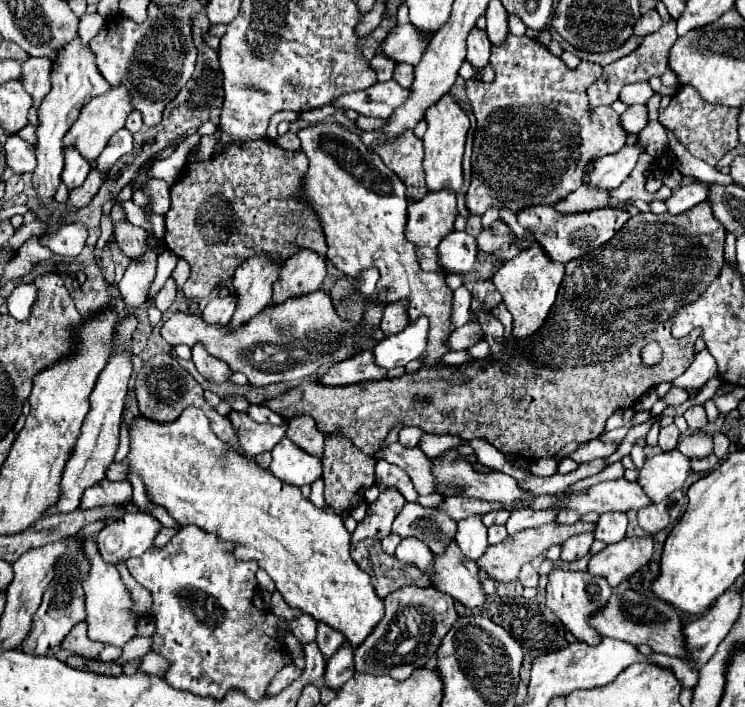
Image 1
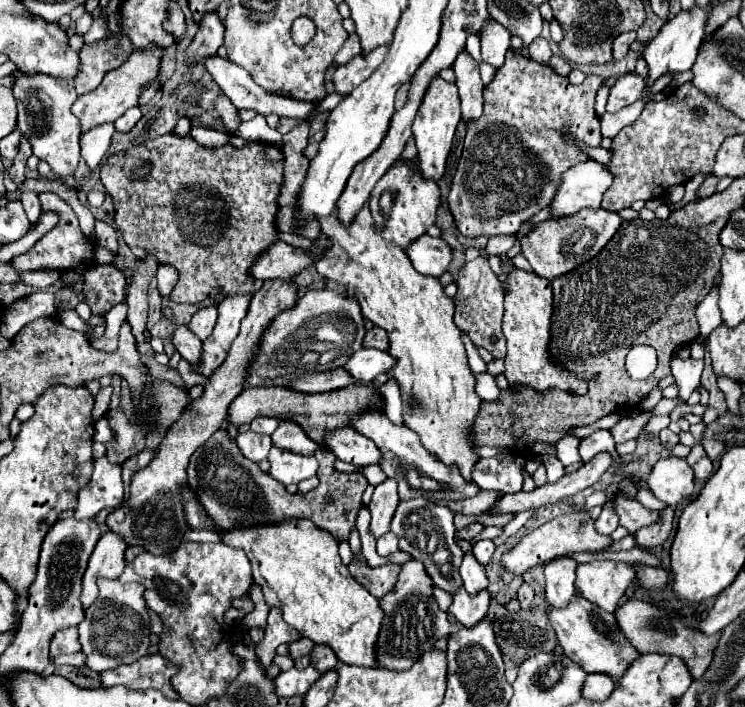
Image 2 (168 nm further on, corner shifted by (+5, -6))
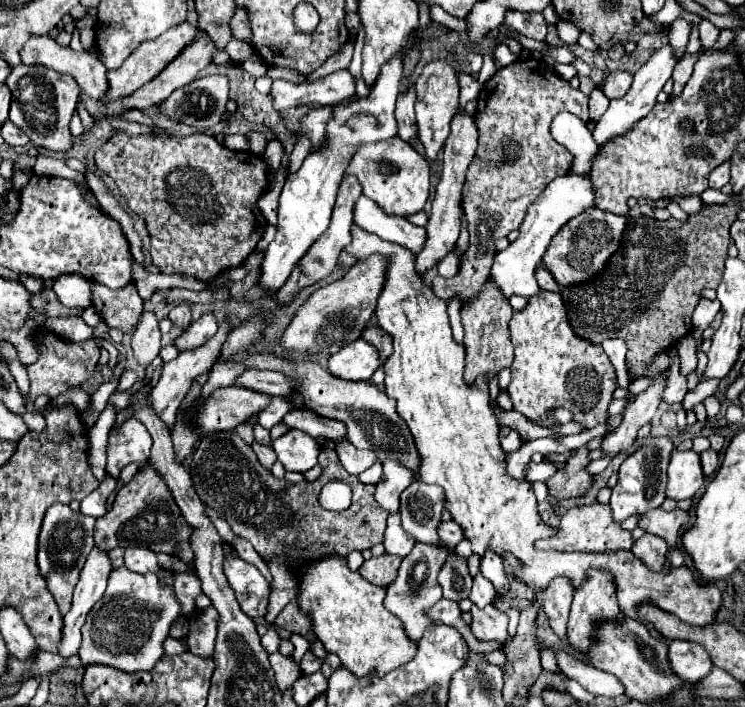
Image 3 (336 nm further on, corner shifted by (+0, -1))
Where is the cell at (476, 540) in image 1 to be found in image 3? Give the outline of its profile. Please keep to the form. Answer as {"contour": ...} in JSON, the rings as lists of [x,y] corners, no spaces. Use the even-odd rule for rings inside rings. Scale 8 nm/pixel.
{"contour":[[[478,573],[474,577],[474,585],[472,585],[472,591],[470,591],[470,597],[468,597],[476,607],[484,607],[484,605],[490,605],[492,599],[494,599],[494,585],[492,581],[488,581],[482,573]]]}

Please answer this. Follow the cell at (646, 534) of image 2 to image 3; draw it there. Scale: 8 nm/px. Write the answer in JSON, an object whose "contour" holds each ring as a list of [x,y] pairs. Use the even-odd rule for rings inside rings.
{"contour":[[[644,533],[640,539],[636,539],[632,553],[636,553],[638,559],[642,559],[650,569],[662,569],[664,561],[666,561],[666,551],[668,545],[662,537],[652,535],[652,533]]]}

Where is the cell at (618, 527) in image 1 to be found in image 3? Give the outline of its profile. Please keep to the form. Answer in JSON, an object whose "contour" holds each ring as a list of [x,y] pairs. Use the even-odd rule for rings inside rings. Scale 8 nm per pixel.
{"contour":[[[656,437],[654,441],[648,441],[642,449],[632,453],[618,469],[618,483],[612,489],[610,497],[610,507],[612,507],[612,517],[614,521],[624,521],[632,515],[644,513],[648,509],[660,507],[662,501],[666,499],[664,487],[666,487],[666,467],[670,461],[672,453],[672,441],[670,437]]]}

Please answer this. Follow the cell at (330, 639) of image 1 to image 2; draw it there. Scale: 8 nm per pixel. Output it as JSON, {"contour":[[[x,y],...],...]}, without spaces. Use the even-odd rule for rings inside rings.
{"contour":[[[315,646],[313,652],[311,652],[311,666],[315,670],[319,670],[321,674],[323,672],[329,672],[329,670],[335,670],[335,666],[339,664],[337,656],[333,654],[331,648],[327,646]]]}

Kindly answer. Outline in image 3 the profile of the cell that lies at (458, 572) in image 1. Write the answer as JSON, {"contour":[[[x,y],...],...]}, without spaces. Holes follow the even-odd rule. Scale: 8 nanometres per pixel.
{"contour":[[[476,605],[470,609],[472,623],[470,629],[480,641],[506,641],[508,637],[508,617],[502,611],[480,611]]]}

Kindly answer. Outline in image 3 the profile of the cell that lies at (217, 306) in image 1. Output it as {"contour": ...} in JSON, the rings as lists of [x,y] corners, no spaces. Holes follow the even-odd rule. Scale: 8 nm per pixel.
{"contour":[[[204,313],[200,319],[196,319],[188,331],[184,331],[178,339],[176,339],[176,345],[186,351],[186,349],[194,349],[202,343],[206,343],[210,337],[214,337],[218,329],[218,321],[216,321],[216,315],[214,313]]]}

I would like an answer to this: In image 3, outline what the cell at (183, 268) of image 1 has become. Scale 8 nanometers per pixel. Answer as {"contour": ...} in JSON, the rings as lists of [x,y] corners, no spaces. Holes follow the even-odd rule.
{"contour":[[[136,259],[132,261],[132,273],[134,273],[134,285],[142,299],[150,299],[154,291],[170,291],[174,287],[184,287],[182,277],[176,275],[162,275],[162,273],[148,273]]]}

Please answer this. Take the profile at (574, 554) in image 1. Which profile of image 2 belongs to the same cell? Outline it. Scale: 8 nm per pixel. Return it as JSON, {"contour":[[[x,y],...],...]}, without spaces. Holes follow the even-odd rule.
{"contour":[[[557,558],[545,566],[545,598],[547,608],[563,608],[575,592],[575,568],[577,562],[571,558]]]}

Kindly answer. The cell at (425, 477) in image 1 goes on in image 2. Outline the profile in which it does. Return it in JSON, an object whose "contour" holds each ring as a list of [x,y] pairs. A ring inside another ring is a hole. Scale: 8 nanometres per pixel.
{"contour":[[[351,428],[329,430],[327,438],[323,438],[323,444],[339,460],[355,464],[355,466],[379,464],[379,460],[381,460],[381,452],[377,450],[377,446],[371,440],[367,440],[365,436],[351,430]]]}

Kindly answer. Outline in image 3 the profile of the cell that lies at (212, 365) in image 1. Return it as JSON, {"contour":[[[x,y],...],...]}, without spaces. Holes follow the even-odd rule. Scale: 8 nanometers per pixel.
{"contour":[[[186,303],[176,305],[176,307],[170,311],[170,321],[172,321],[176,327],[180,327],[182,331],[186,331],[186,329],[190,327],[190,323],[192,323],[192,319],[190,319],[190,307],[188,307]]]}

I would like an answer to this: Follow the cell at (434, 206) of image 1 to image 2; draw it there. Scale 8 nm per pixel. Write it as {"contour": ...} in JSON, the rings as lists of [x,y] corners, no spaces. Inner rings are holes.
{"contour":[[[395,162],[387,174],[383,174],[383,178],[375,184],[375,188],[371,190],[369,196],[369,210],[373,214],[373,218],[379,222],[383,222],[383,234],[385,240],[393,240],[395,244],[399,244],[401,248],[407,248],[415,238],[419,238],[421,234],[427,232],[429,226],[435,224],[435,212],[439,208],[439,188],[435,182],[427,180],[421,176],[419,172],[419,164],[415,162]],[[381,184],[385,184],[385,190],[397,190],[395,198],[393,198],[393,206],[389,212],[385,212],[379,206],[379,196],[381,196]]]}

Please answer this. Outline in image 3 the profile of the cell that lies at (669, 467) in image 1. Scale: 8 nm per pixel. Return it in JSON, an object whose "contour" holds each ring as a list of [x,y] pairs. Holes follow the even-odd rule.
{"contour":[[[672,451],[672,459],[668,465],[668,485],[666,497],[680,501],[694,497],[704,483],[704,475],[700,469],[700,457],[694,451]]]}

